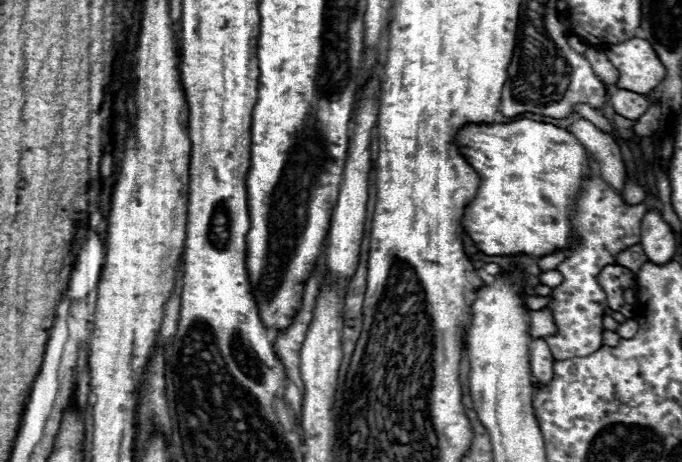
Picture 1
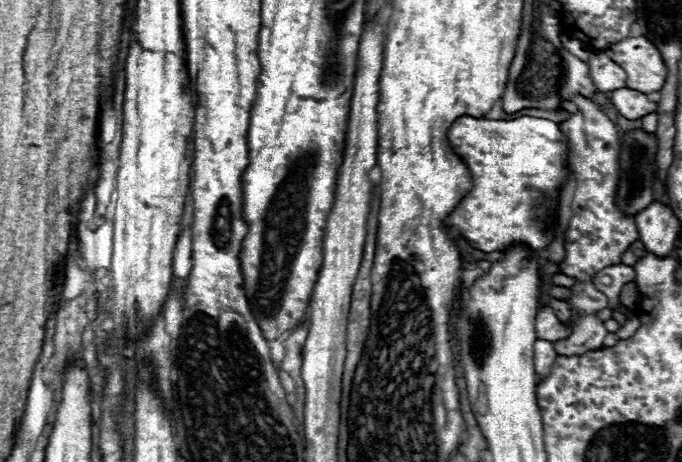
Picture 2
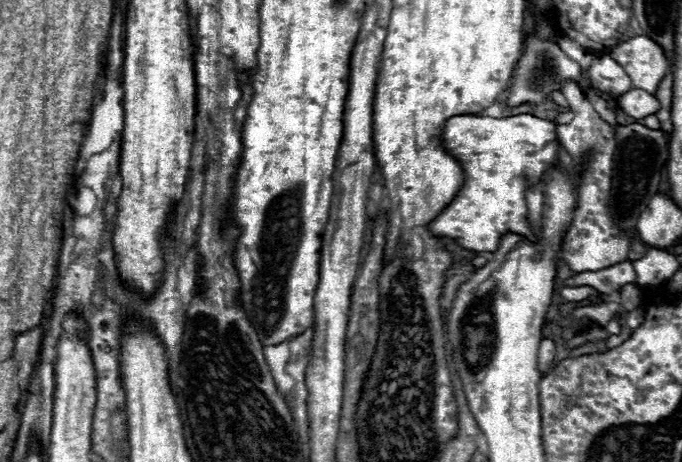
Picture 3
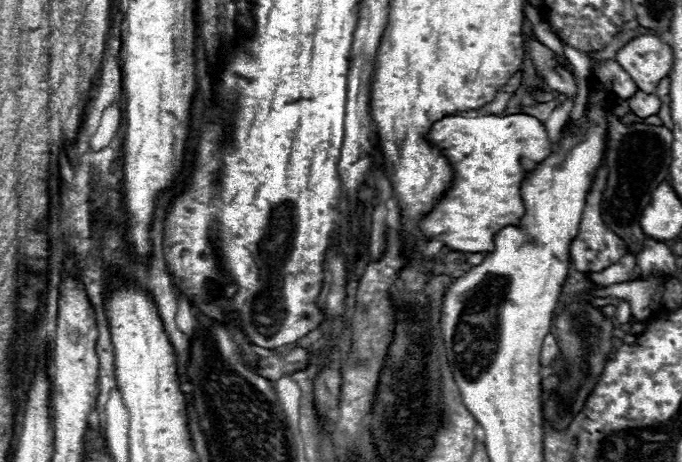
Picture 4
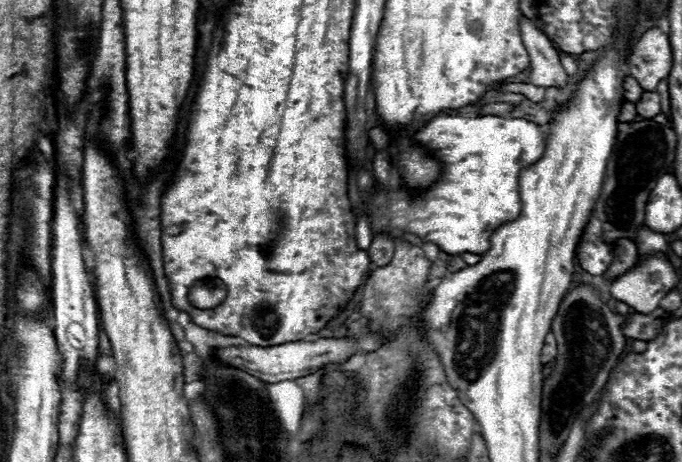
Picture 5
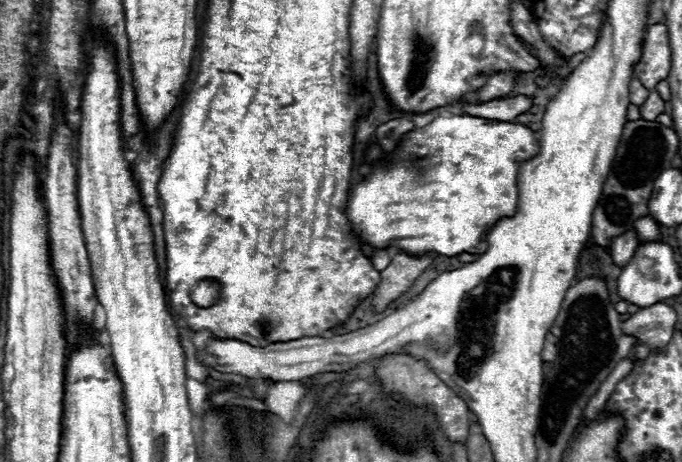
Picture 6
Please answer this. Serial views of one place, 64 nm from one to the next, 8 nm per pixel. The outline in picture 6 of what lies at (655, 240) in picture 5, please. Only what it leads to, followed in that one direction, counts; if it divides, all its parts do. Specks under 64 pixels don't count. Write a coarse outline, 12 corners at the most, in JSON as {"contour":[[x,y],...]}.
{"contour":[[650,216],[636,220],[640,244],[662,240],[662,232]]}

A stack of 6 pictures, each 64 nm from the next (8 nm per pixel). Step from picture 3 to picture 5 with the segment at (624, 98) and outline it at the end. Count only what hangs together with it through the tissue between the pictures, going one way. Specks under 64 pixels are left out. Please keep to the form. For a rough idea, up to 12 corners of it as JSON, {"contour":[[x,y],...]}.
{"contour":[[644,92],[636,106],[638,116],[660,114],[660,96]]}

